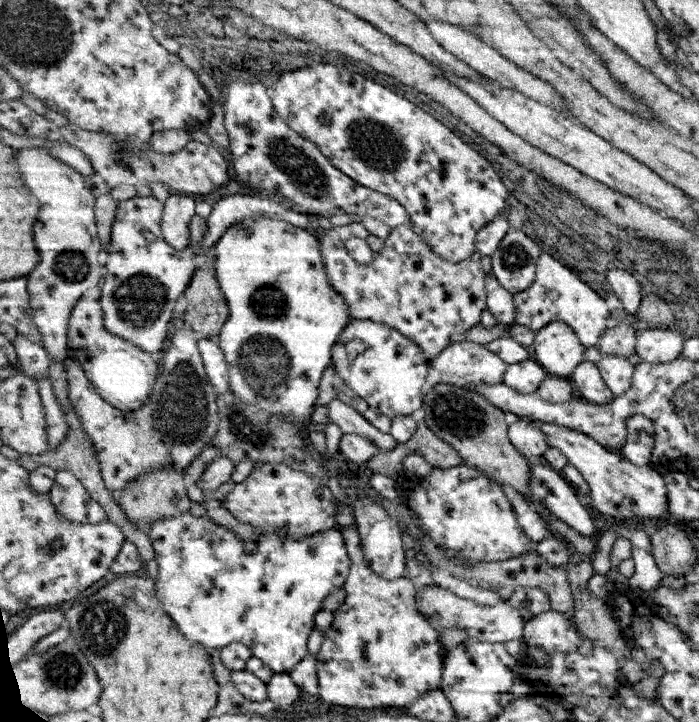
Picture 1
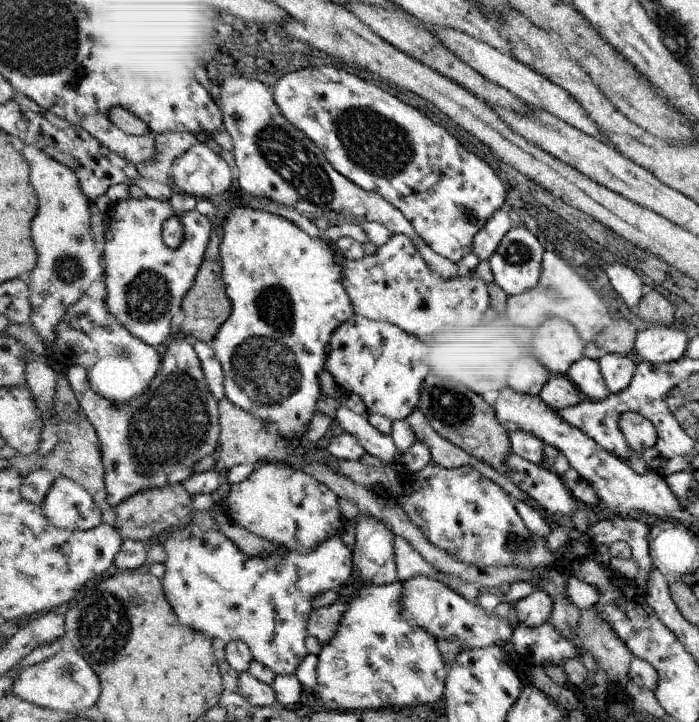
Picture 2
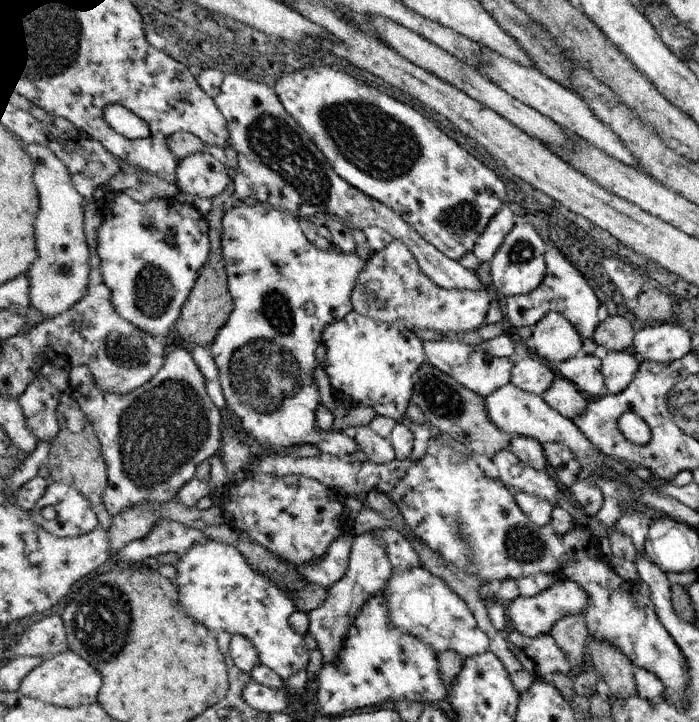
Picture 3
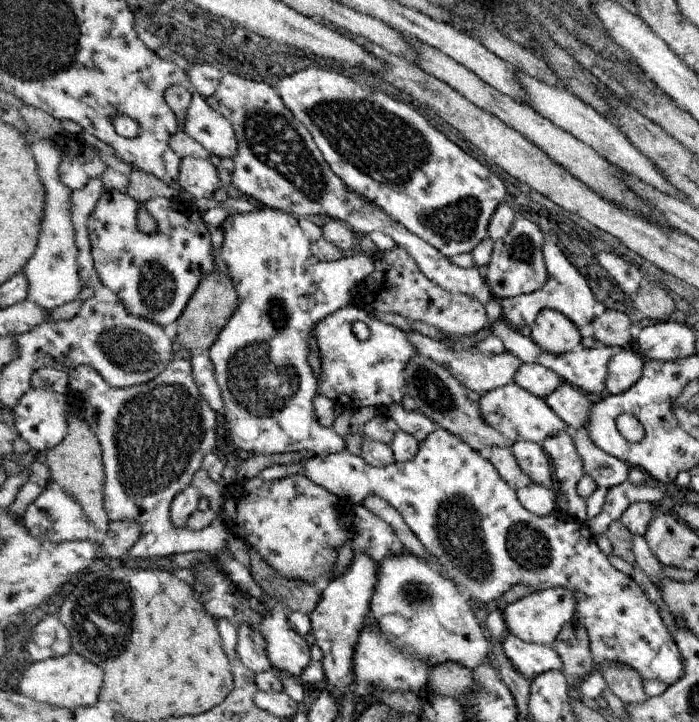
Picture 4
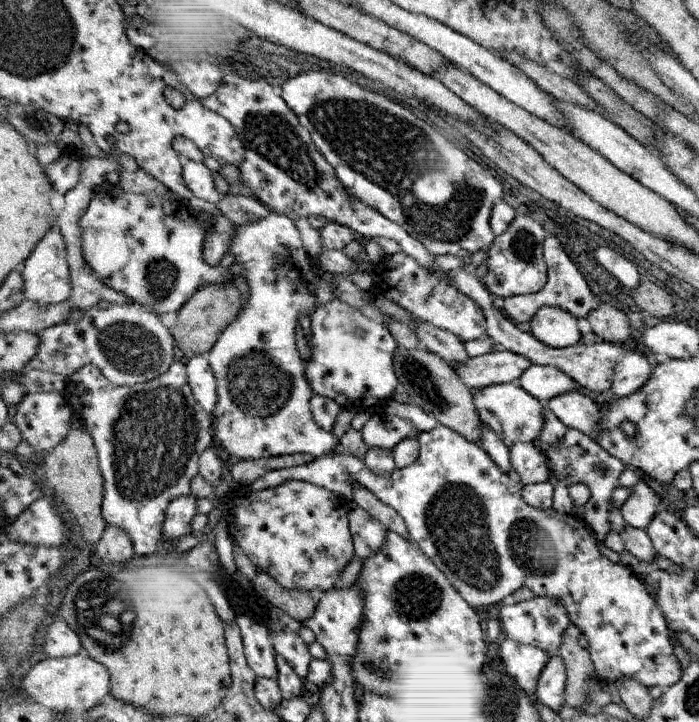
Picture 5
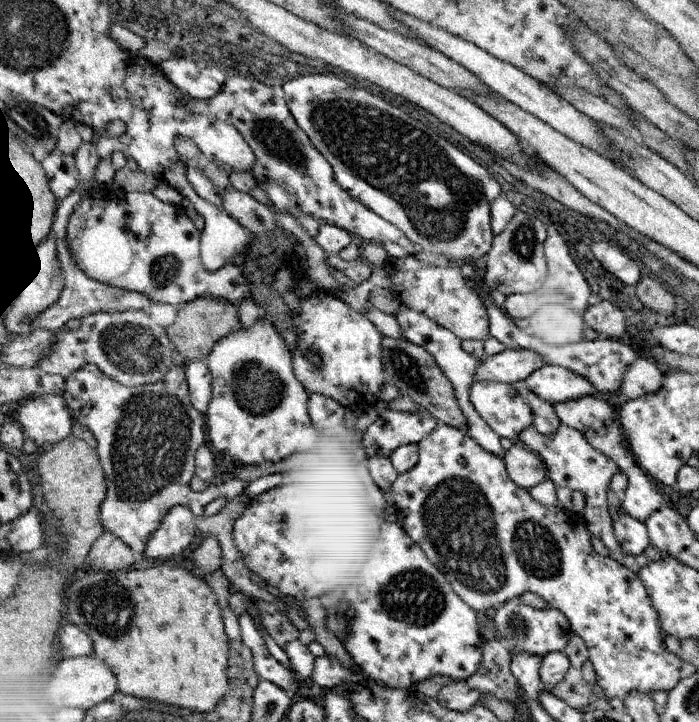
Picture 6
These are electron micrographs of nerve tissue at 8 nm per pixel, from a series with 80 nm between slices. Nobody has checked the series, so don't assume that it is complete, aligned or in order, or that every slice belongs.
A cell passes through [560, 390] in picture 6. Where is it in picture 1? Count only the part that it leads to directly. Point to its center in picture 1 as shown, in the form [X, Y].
[526, 377]

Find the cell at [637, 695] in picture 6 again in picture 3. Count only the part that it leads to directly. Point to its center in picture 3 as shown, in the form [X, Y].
[619, 672]

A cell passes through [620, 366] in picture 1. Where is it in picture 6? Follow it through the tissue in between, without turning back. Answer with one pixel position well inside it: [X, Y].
[644, 377]

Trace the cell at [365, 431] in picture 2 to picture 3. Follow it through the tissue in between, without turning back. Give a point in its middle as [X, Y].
[373, 447]

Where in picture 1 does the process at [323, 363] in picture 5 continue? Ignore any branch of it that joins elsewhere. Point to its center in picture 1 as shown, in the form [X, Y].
[387, 369]

